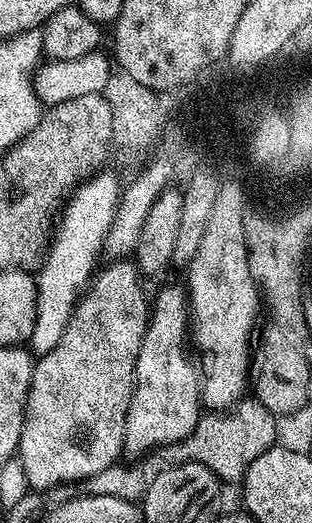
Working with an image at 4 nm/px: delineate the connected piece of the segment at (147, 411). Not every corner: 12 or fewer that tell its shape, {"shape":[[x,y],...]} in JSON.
{"shape":[[162,289],[136,359],[122,452],[177,446],[200,416],[188,297]]}

